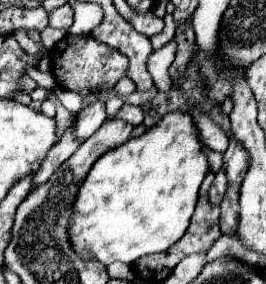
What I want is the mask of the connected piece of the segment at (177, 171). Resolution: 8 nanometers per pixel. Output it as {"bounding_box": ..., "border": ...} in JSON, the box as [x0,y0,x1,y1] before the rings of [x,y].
{"bounding_box":[69,112,209,266],"border":[[[169,112],[159,120],[157,126],[149,128],[143,136],[127,140],[123,146],[117,146],[105,152],[89,170],[73,204],[73,216],[69,224],[69,240],[75,252],[83,260],[95,258],[97,262],[109,266],[111,262],[131,264],[137,258],[165,252],[183,238],[189,220],[197,204],[199,186],[207,174],[209,162],[201,148],[197,128],[189,114]]]}

